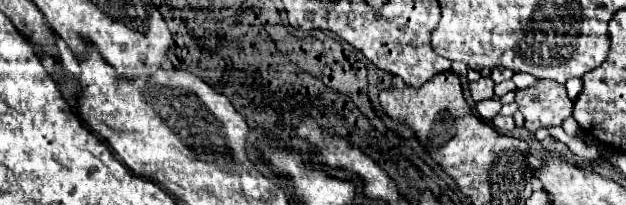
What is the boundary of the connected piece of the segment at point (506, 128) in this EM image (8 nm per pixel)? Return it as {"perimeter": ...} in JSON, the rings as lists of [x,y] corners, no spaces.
{"perimeter":[[[496,114],[492,120],[492,126],[498,130],[498,132],[502,132],[502,134],[510,134],[516,126],[514,126],[514,118],[512,116],[502,116],[502,114]]]}

